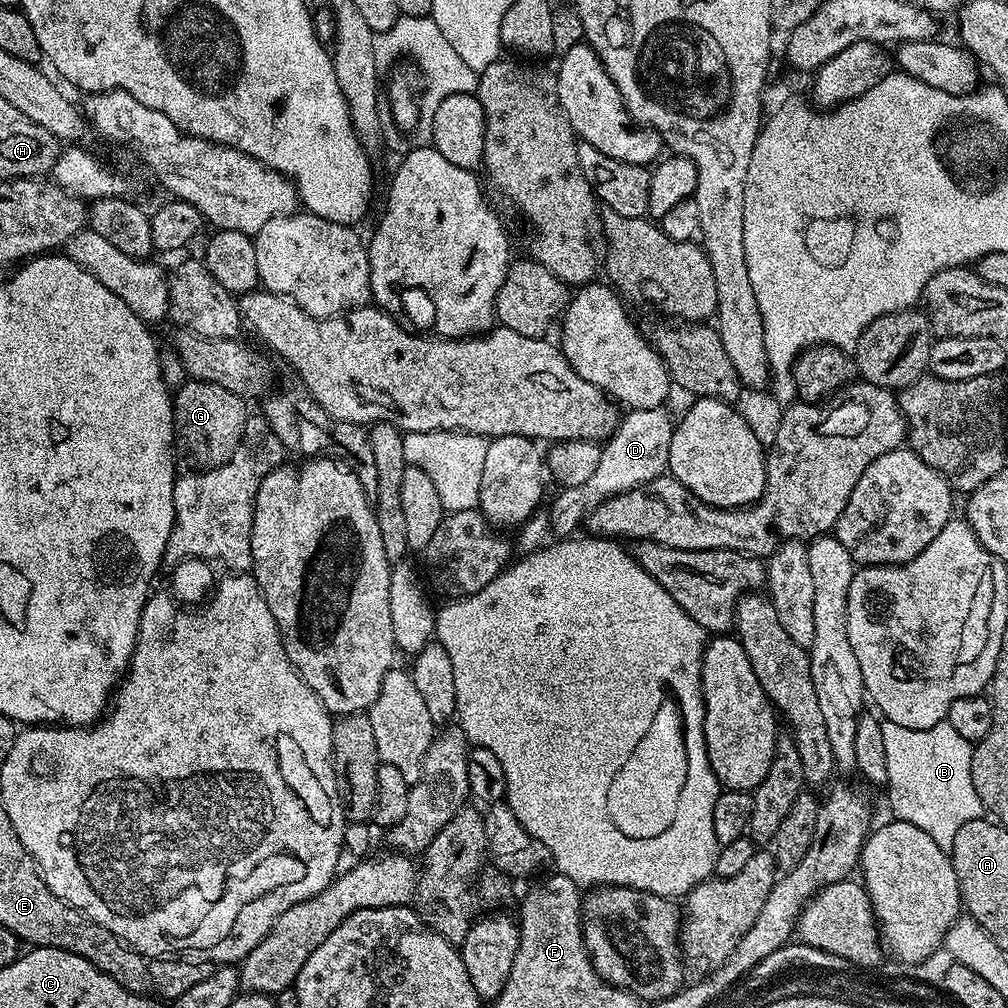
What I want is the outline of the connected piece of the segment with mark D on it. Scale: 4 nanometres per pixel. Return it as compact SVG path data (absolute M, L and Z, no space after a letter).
M663 407L650 410L631 410L621 419L619 427L608 437L600 449L598 466L582 486L561 487L560 493L548 508L549 530L553 537L568 538L576 527L583 525L588 516L602 501L642 486L656 476L665 475L668 451L674 427L673 417L668 417Z

